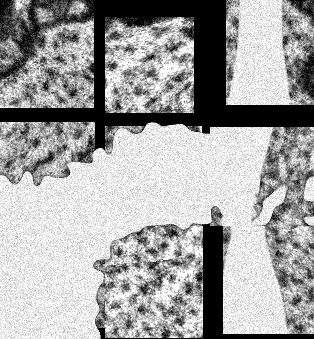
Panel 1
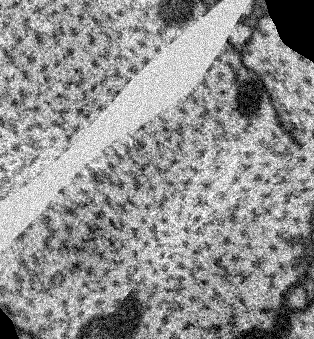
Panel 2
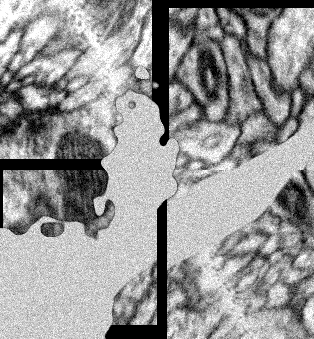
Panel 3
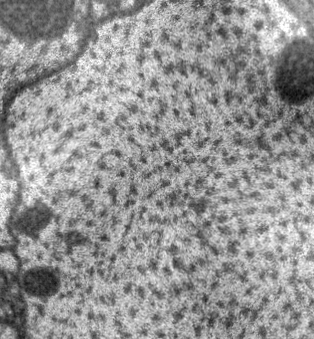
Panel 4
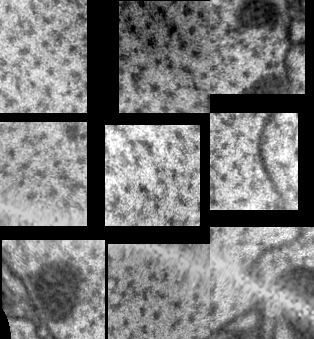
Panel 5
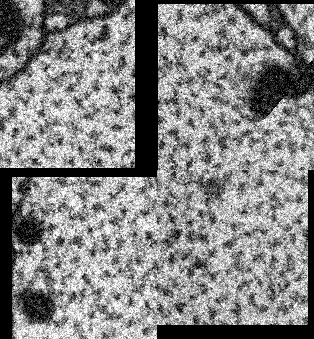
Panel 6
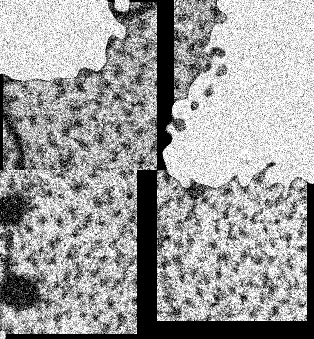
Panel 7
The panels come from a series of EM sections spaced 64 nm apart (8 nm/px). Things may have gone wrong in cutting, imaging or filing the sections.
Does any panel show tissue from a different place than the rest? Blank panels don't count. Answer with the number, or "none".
3

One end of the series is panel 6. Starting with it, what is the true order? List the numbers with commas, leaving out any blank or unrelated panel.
6, 5, 7, 2, 1, 4

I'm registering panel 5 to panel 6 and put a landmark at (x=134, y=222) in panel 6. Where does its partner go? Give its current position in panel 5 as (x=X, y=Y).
(x=159, y=136)

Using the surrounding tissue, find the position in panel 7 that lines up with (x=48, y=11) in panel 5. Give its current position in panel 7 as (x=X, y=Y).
(x=214, y=309)

